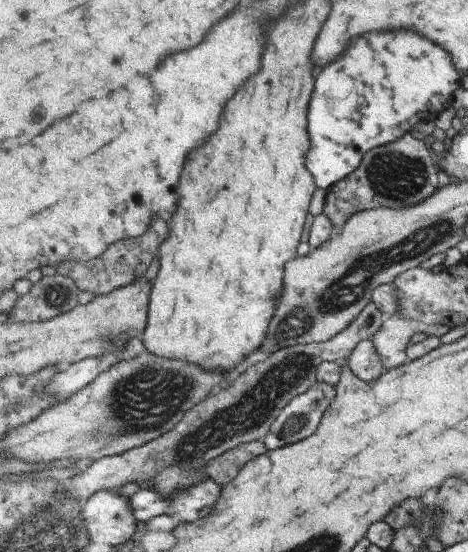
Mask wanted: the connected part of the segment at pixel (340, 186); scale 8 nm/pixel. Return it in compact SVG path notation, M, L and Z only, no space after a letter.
M413 133L404 134L394 143L381 145L371 149L361 161L360 168L347 178L340 180L329 188L324 212L334 222L336 231L345 226L348 220L357 213L381 207L408 207L416 205L432 196L439 189L439 168L433 162L433 155L427 144L418 139Z

